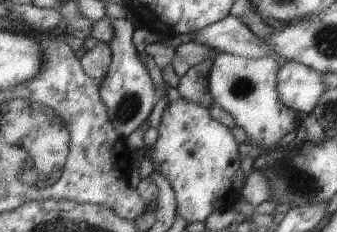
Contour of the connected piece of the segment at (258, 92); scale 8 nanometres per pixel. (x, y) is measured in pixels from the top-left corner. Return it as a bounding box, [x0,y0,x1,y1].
[209,53,303,151]

